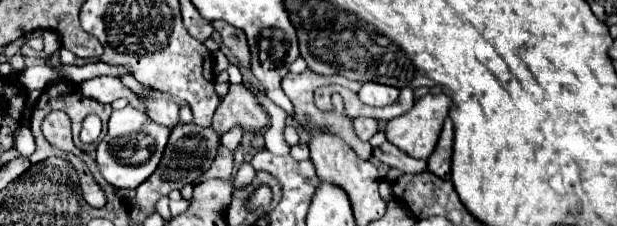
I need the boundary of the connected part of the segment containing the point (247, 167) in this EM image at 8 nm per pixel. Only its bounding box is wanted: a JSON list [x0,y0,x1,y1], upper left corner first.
[234,162,255,189]

